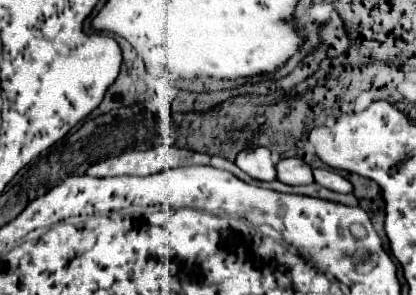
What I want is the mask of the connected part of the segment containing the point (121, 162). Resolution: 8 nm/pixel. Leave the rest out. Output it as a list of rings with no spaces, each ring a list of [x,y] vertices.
[[[156,146],[156,148],[150,148],[146,152],[138,152],[138,150],[130,150],[130,152],[124,152],[120,156],[112,156],[112,158],[106,158],[98,164],[92,164],[86,174],[88,176],[98,176],[98,178],[106,178],[106,176],[124,176],[124,174],[134,174],[134,176],[150,176],[150,174],[156,174],[156,172],[162,172],[166,168],[174,168],[174,166],[186,166],[186,164],[210,164],[214,168],[224,168],[228,172],[232,172],[234,176],[238,176],[240,180],[248,182],[248,184],[256,184],[254,178],[250,178],[246,172],[242,172],[234,162],[226,160],[226,158],[220,158],[220,156],[208,156],[208,154],[198,154],[198,152],[190,152],[190,150],[182,150],[182,148],[174,148],[174,146]]]

